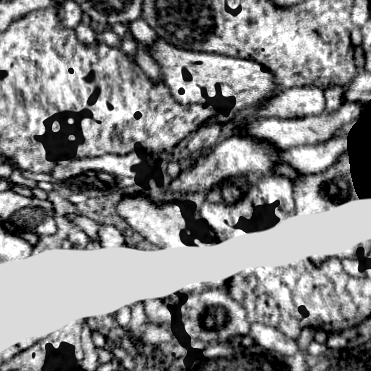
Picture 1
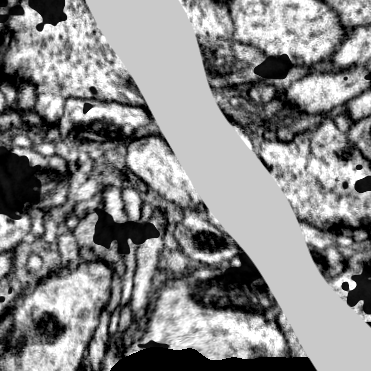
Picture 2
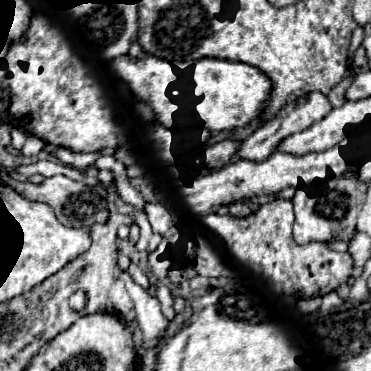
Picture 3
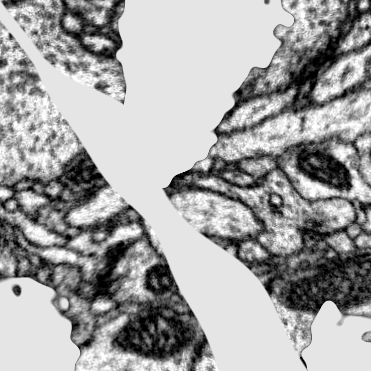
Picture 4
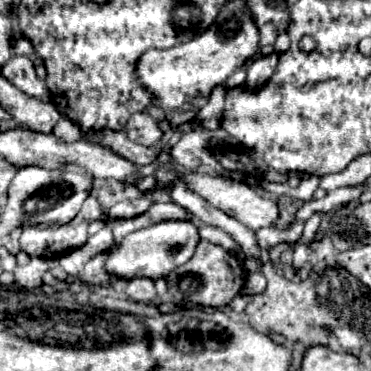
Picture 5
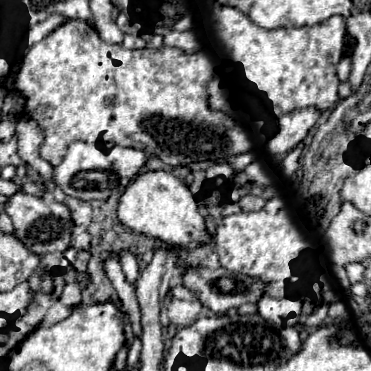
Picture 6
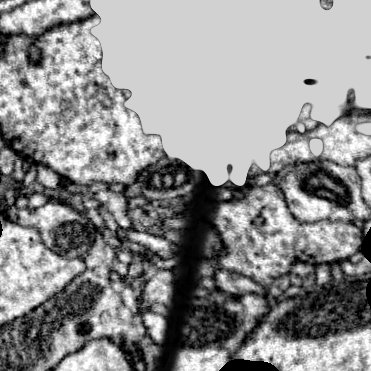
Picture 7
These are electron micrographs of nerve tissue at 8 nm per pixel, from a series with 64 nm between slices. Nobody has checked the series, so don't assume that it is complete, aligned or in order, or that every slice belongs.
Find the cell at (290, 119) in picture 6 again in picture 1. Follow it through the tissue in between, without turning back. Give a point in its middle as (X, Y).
(307, 101)

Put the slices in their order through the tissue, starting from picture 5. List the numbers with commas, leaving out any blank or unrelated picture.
5, 4, 7, 3, 1, 2, 6

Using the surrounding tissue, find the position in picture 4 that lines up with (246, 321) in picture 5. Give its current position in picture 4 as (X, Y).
(89, 330)

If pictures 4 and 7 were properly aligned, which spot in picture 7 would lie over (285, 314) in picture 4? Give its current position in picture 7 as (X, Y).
(259, 348)

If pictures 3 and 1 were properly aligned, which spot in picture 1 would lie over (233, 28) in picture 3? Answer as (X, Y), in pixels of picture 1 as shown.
(234, 31)

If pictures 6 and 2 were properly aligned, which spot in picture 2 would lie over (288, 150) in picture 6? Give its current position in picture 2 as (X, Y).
(367, 58)

